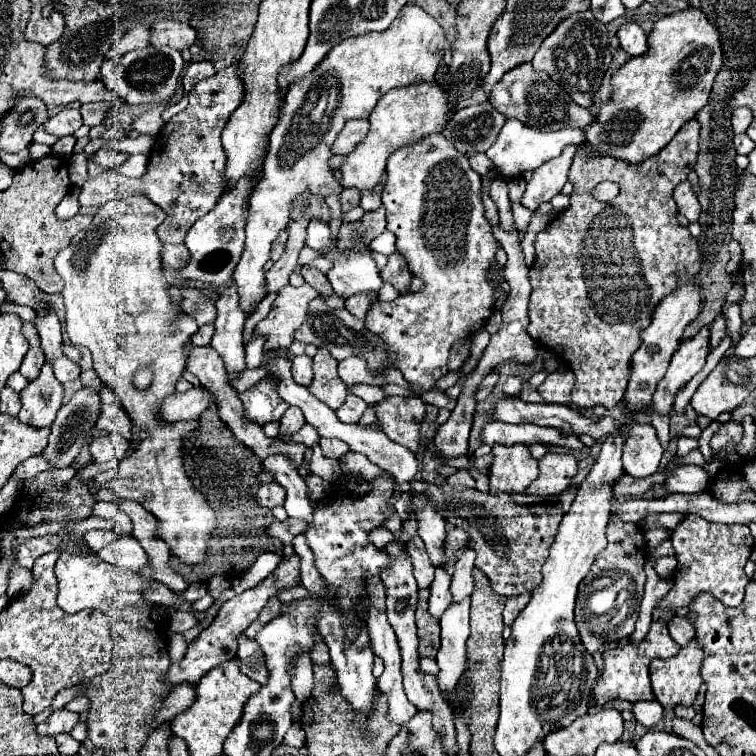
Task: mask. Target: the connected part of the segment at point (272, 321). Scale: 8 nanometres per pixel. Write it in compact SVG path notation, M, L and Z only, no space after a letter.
M302 284L298 288L284 286L274 304L270 314L260 320L254 328L254 334L264 336L264 348L266 350L278 350L278 348L290 348L294 342L294 330L300 328L304 322L304 316L308 312L308 302L316 298L318 292L310 284Z

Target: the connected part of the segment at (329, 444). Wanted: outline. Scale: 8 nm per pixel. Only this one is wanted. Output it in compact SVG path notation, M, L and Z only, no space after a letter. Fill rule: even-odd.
M320 438L318 442L320 442L322 454L324 454L326 458L340 458L342 454L346 454L346 452L350 450L350 448L348 448L342 440L338 440L338 438Z

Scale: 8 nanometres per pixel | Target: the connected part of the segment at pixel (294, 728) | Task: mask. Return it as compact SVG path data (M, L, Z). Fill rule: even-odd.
M292 724L284 736L284 744L294 746L294 748L302 748L304 746L304 730L298 724Z

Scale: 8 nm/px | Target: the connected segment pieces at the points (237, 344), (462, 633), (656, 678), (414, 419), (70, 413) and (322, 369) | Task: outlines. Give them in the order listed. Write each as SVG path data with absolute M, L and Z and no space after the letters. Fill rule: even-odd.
M234 278L230 280L230 286L218 294L216 300L218 318L216 318L216 332L212 336L212 348L222 356L226 370L232 374L242 372L244 364L244 344L242 344L242 330L246 322L246 314L240 308L240 296L234 284Z
M462 600L460 604L454 602L440 618L442 646L436 654L436 662L440 666L440 674L438 674L440 690L444 692L444 698L448 702L454 702L454 688L460 676L464 674L468 662L468 654L466 654L466 640L470 636L468 610L470 610L470 600Z
M690 640L676 656L650 664L652 694L666 712L672 712L676 706L694 704L698 688L702 686L702 658L700 644Z
M386 396L382 402L376 402L372 406L382 432L390 440L416 452L426 404L418 396Z
M88 388L78 390L68 404L58 410L52 424L48 448L42 456L52 462L54 468L66 468L80 454L88 430L94 426L100 414L100 398Z
M318 348L312 362L314 362L314 380L308 386L308 390L328 408L338 410L340 404L344 404L348 396L348 390L342 384L338 370L336 370L338 360L332 358L332 354L326 348Z

